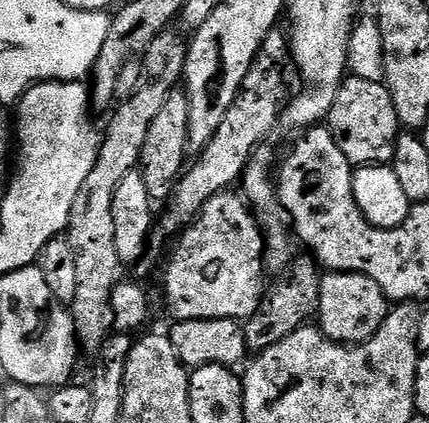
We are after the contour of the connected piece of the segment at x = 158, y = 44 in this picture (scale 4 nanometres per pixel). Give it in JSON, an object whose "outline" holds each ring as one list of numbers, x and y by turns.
{"outline":[[174,31,164,32,152,39,144,54,144,80,132,96,125,98,109,114,110,122,106,125,106,131,104,127,95,166,88,171,88,177,77,192,72,211,68,215,64,236,68,247,72,247,72,256,76,259,76,299,68,302,68,308,74,319,79,346,85,352,87,349,90,355,97,354,115,328,110,295,120,281,114,222,116,191,120,183,124,183,126,176,139,168,144,139,148,139,152,119,160,115,160,107,164,107,166,100,177,90,174,88,177,85,179,88,183,80,187,46,187,42,182,42]]}

